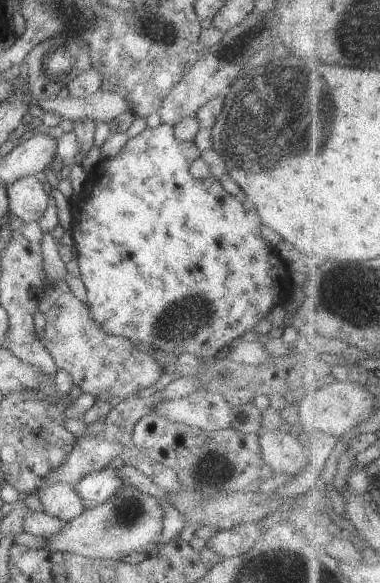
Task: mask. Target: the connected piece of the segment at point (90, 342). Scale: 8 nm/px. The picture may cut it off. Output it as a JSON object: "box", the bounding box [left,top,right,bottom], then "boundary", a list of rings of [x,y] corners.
{"box":[35,292,159,402],"boundary":[[[57,292],[52,298],[51,305],[45,312],[44,317],[44,328],[41,327],[37,331],[39,333],[35,333],[37,341],[49,353],[56,369],[67,372],[73,380],[73,385],[78,386],[81,393],[91,395],[94,401],[114,402],[134,398],[138,391],[150,387],[159,379],[159,363],[149,353],[139,349],[134,342],[103,333],[99,329],[99,325],[95,325],[95,321],[89,317],[86,304],[81,303],[71,292]]]}

